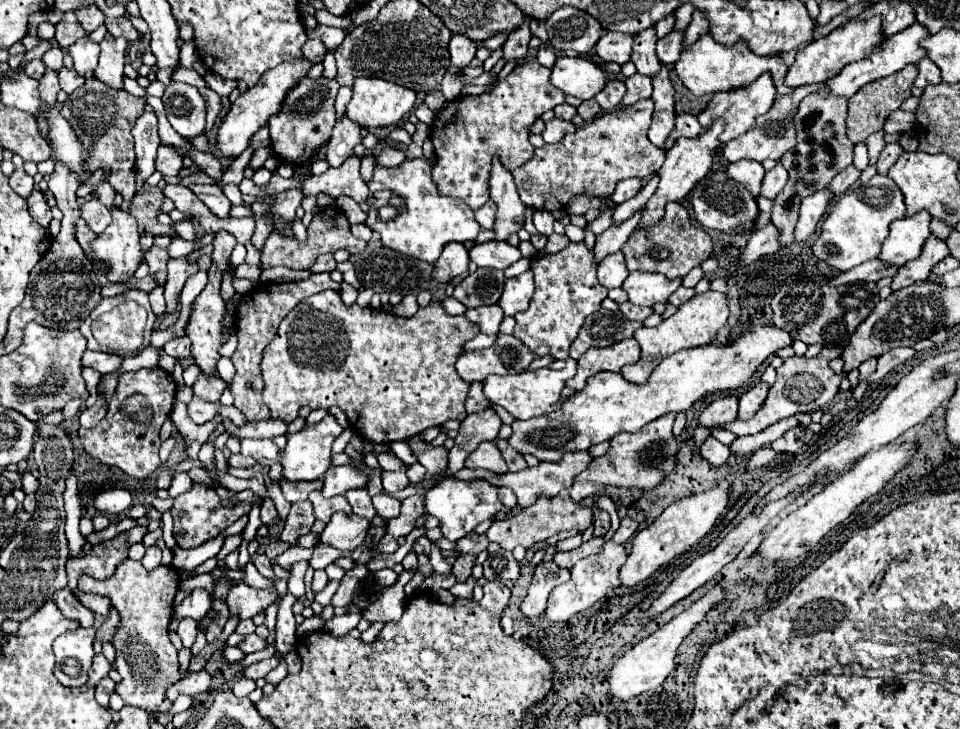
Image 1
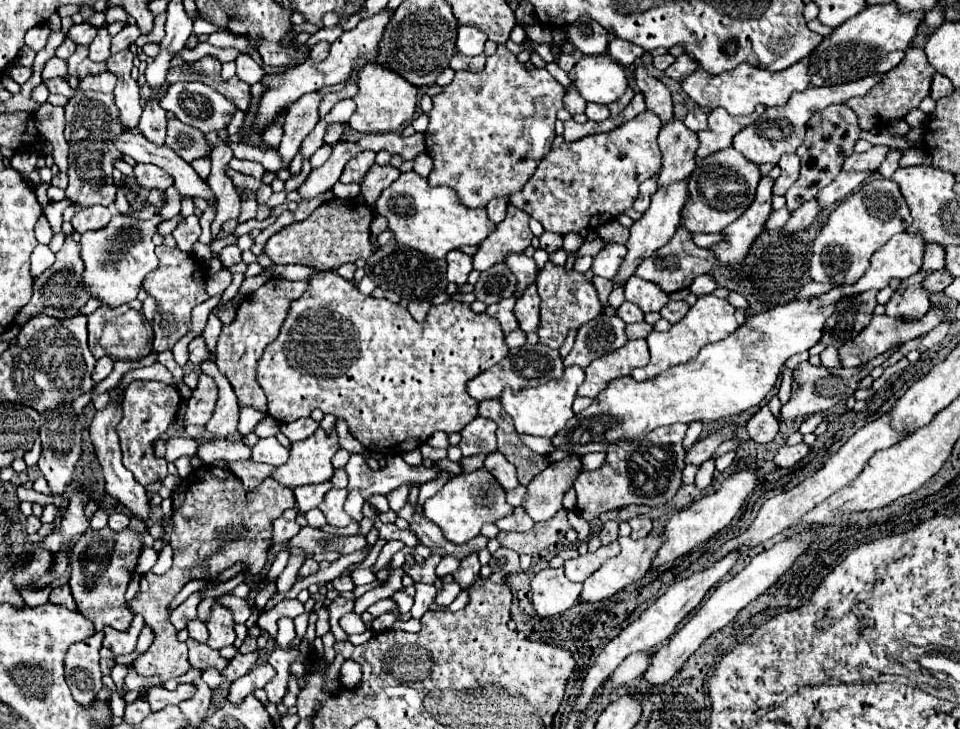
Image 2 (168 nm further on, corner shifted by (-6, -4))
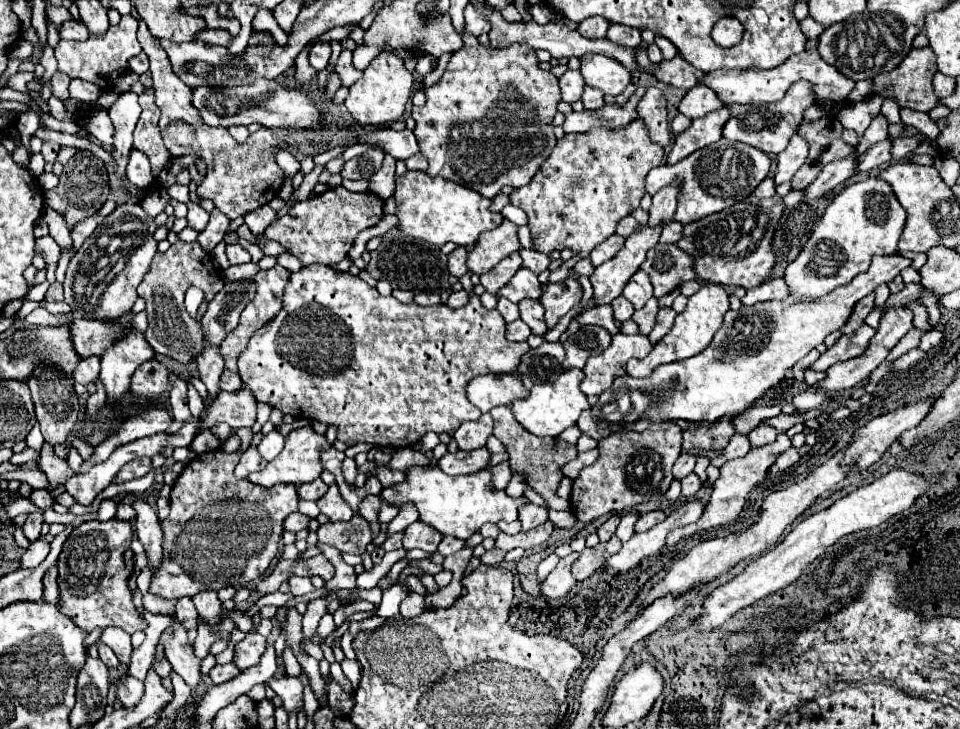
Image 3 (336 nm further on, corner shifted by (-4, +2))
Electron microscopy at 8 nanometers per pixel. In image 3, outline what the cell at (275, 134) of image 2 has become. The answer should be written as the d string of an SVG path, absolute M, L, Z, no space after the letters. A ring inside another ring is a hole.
M319 38L312 39L299 53L295 60L295 78L300 83L300 88L309 85L310 81L316 76L317 71L310 65L308 60L309 51Z

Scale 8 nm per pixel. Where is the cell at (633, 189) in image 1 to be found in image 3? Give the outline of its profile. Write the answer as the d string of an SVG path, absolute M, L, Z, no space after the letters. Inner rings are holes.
M721 139L705 149L699 149L697 153L691 153L677 165L653 167L647 173L645 191L649 195L655 195L667 183L671 183L673 179L679 179L681 189L677 195L679 205L675 211L675 219L679 223L687 225L687 223L693 223L707 215L719 213L719 211L747 199L755 191L755 187L767 177L769 169L771 169L771 159L763 151L759 151L751 145L745 145L745 143Z

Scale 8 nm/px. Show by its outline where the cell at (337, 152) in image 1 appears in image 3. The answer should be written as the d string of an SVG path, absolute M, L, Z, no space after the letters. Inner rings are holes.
M369 149L363 155L345 161L341 169L341 177L343 179L369 179L379 171L383 157L385 153L381 149Z

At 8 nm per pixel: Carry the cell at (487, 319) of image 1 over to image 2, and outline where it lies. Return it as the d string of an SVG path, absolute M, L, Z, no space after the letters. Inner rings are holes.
M509 297L509 299L503 299L503 301L487 307L487 315L495 317L501 323L503 333L511 333L511 331L515 331L519 327L519 323L517 323L517 319L513 315L516 300L516 297Z

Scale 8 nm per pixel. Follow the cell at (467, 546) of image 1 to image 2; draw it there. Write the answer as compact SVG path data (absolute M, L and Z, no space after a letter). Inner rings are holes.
M405 503L405 505L397 511L397 515L403 517L405 521L409 521L409 527L411 527L411 531L419 537L419 541L421 541L425 547L429 547L431 553L437 553L437 555L465 557L465 555L469 555L469 553L477 553L479 549L483 549L489 541L489 539L483 535L478 535L473 541L469 541L469 543L465 543L465 545L455 545L455 543L451 543L451 541L447 541L447 539L443 537L441 529L439 529L433 521L429 521L427 517L415 513L415 509L413 509L409 503Z

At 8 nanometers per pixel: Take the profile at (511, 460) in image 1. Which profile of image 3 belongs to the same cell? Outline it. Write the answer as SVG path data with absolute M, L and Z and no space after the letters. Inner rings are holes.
M501 405L501 407L491 409L489 413L491 413L493 421L495 421L495 431L493 431L493 435L505 445L505 449L507 449L507 453L509 453L511 471L513 471L513 473L519 473L521 477L525 477L527 485L529 485L533 491L537 491L537 493L549 503L551 509L567 511L567 509L569 509L569 503L567 503L565 499L559 499L559 497L557 497L557 487L559 487L559 483L561 483L561 479L563 479L563 473L561 473L563 465L569 463L573 457L577 457L575 445L569 445L569 443L565 443L565 441L559 439L559 453L557 453L557 439L553 439L553 437L543 437L543 449L541 449L541 437L537 437L537 435L525 431L525 429L517 423L517 419L513 417L513 413L511 413L509 407Z

